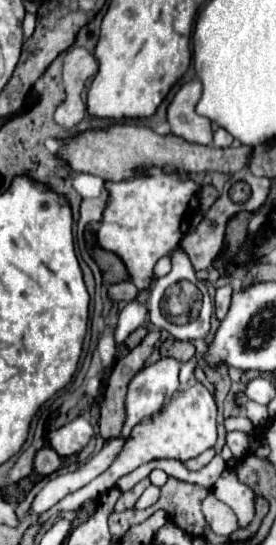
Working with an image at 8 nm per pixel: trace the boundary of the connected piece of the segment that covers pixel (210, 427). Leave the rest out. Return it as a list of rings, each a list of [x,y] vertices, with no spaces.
[[[191,384],[183,390],[179,390],[173,400],[169,400],[161,412],[153,418],[153,420],[147,420],[143,422],[141,426],[137,424],[131,432],[131,440],[125,444],[123,452],[117,456],[117,460],[103,472],[99,474],[93,482],[89,482],[87,486],[83,486],[81,490],[65,496],[59,504],[55,504],[47,514],[41,516],[41,520],[47,520],[49,516],[53,516],[55,512],[71,512],[71,510],[77,510],[81,504],[89,502],[89,500],[95,500],[97,496],[101,496],[105,490],[113,488],[115,482],[133,472],[135,468],[139,468],[141,464],[149,462],[149,460],[157,460],[157,458],[175,458],[175,460],[189,460],[189,458],[195,458],[199,456],[201,452],[205,452],[207,448],[213,448],[213,444],[217,442],[217,406],[215,406],[215,400],[211,396],[211,392],[201,386],[201,384]]]

